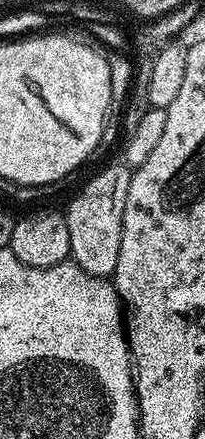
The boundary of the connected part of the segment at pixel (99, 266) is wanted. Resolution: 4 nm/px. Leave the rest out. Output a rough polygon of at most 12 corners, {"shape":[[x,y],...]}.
{"shape":[[127,164],[100,169],[66,208],[70,257],[111,278]]}

